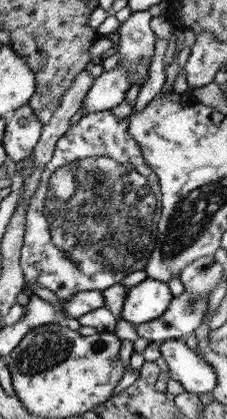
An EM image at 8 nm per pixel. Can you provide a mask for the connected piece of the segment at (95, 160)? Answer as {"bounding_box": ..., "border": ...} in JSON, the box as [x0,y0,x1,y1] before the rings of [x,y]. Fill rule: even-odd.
{"bounding_box":[20,100,163,303],"border":[[[123,100],[117,108],[110,109],[110,111],[93,112],[85,115],[78,123],[72,125],[62,138],[58,139],[53,157],[42,170],[38,189],[34,191],[34,196],[30,197],[30,203],[28,203],[28,209],[26,209],[26,225],[24,225],[23,245],[20,254],[20,264],[26,285],[38,284],[44,286],[44,288],[54,292],[62,302],[68,303],[76,292],[106,290],[106,288],[120,283],[128,274],[132,274],[136,270],[144,270],[147,266],[150,254],[154,250],[155,235],[158,234],[156,231],[163,207],[162,193],[158,175],[152,170],[152,167],[146,164],[138,142],[128,134],[129,116],[132,111],[133,107],[130,103]]]}

